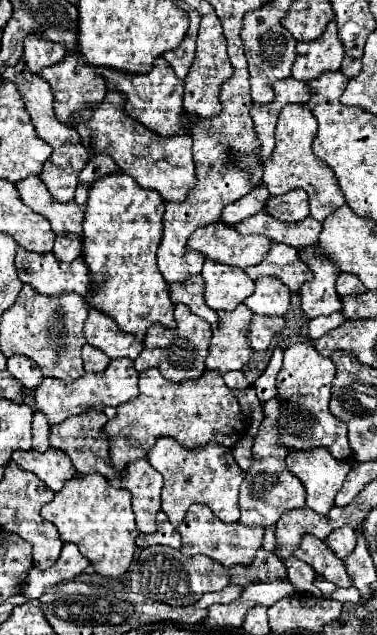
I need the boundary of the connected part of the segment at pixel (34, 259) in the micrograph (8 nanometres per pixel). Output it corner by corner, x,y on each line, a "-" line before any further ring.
17,248
17,272
21,282
31,284
37,292
47,296
69,292
85,296
89,292
87,266
81,260
65,264
55,260
51,252
37,254

